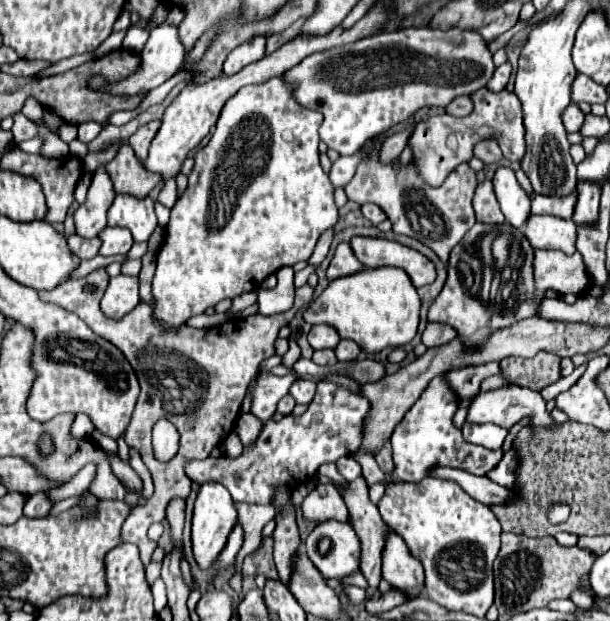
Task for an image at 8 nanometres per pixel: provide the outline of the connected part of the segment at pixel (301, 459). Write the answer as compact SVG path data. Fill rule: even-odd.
M321 380L317 384L315 398L309 408L301 416L283 416L277 420L263 422L263 428L257 440L243 450L241 456L229 458L205 458L205 460L189 460L185 462L185 474L191 482L203 484L207 480L223 484L235 502L247 504L273 504L277 488L285 484L285 488L295 490L301 482L313 478L317 468L327 462L335 462L337 458L351 456L363 438L363 424L371 410L371 402L359 394L349 392L345 386L337 386L335 382Z

